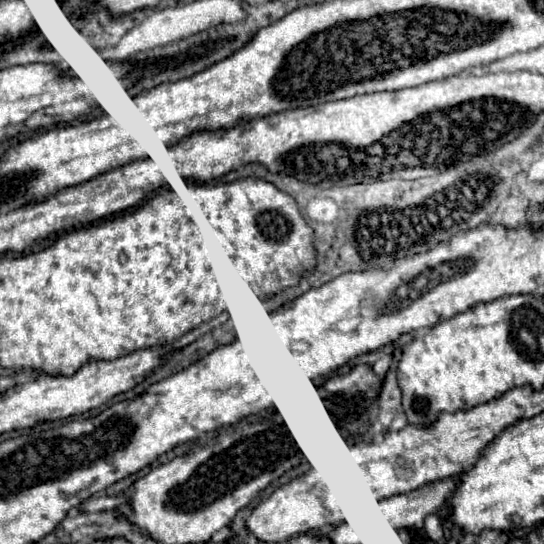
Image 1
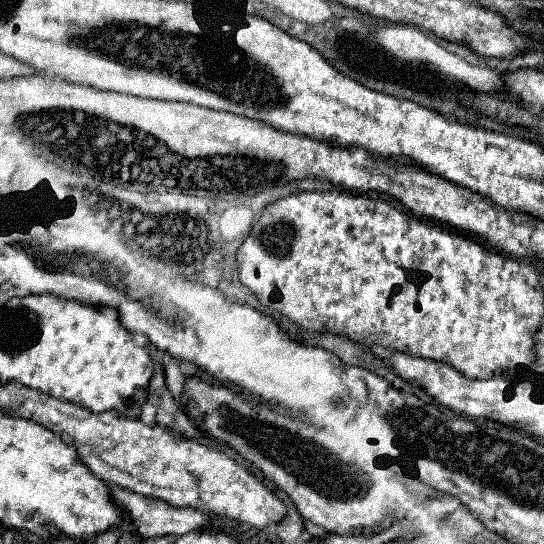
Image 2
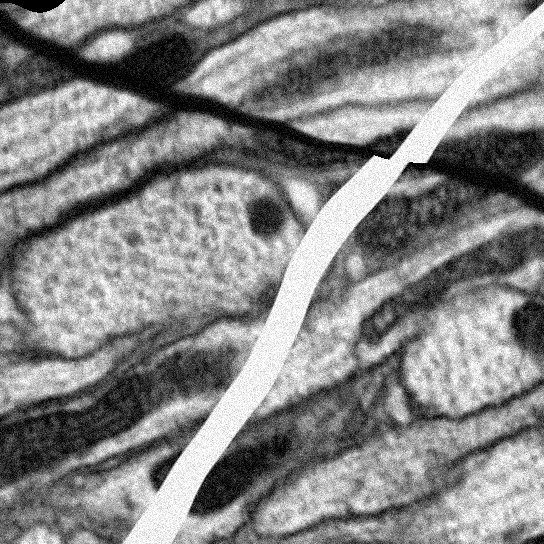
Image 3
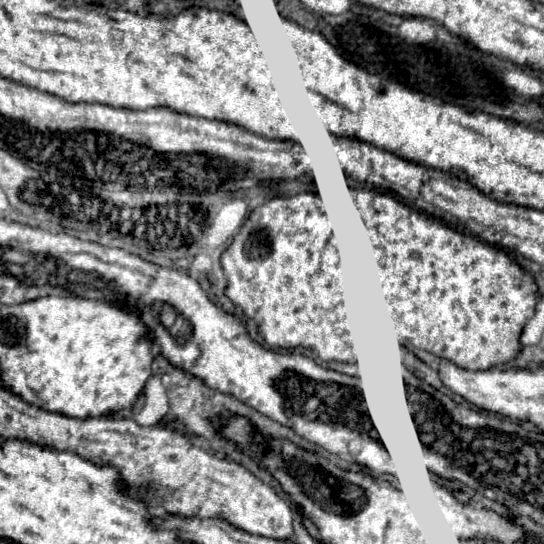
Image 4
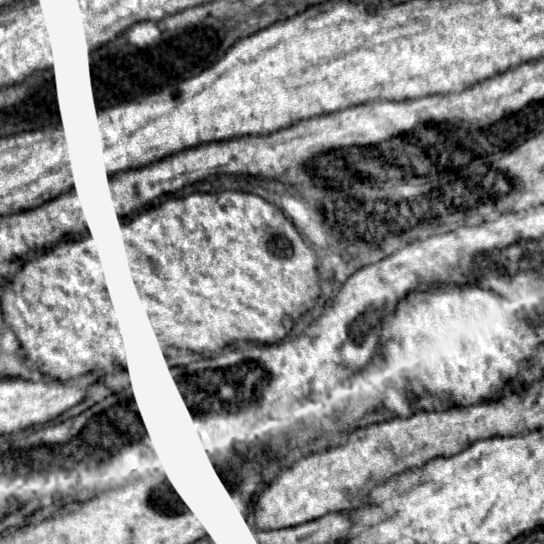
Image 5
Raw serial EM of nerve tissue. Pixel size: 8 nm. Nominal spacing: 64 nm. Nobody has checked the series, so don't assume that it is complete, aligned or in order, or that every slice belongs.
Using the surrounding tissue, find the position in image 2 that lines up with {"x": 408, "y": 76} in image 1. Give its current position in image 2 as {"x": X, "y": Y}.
{"x": 146, "y": 85}

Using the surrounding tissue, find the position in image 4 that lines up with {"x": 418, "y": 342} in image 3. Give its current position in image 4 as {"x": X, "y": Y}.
{"x": 133, "y": 346}

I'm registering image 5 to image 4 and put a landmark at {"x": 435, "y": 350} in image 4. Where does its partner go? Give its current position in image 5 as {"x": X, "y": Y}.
{"x": 102, "y": 362}

